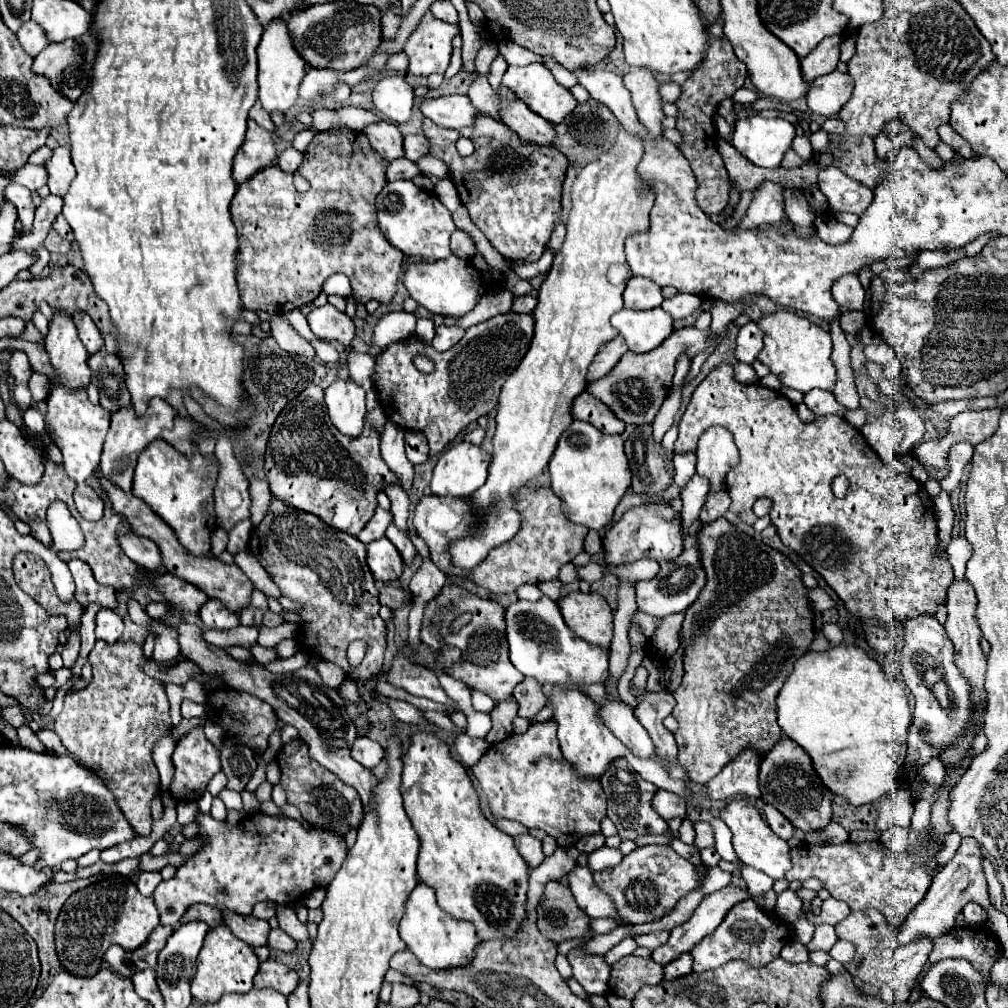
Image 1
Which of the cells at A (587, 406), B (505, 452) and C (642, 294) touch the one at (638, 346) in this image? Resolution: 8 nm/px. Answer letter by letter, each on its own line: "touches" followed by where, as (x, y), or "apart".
A: apart
B: touches (612, 324)
C: touches (641, 309)

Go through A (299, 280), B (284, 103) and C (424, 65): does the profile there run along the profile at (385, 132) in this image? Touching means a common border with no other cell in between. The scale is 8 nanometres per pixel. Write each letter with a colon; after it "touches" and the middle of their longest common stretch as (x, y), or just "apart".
A: touches (374, 148)
B: apart
C: apart

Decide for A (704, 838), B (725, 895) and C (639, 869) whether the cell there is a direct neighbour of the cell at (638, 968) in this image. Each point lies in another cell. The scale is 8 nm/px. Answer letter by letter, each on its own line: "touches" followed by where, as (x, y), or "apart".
A: apart
B: touches (656, 962)
C: apart

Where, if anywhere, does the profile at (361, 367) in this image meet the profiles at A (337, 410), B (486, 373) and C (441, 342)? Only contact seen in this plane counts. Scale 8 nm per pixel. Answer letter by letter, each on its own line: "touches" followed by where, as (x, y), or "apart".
A: touches (362, 388)
B: touches (374, 384)
C: apart

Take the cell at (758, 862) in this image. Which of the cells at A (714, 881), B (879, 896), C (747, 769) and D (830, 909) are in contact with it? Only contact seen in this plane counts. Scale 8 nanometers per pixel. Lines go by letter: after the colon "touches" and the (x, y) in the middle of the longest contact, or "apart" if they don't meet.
A: apart
B: touches (791, 864)
C: touches (740, 797)
D: apart

